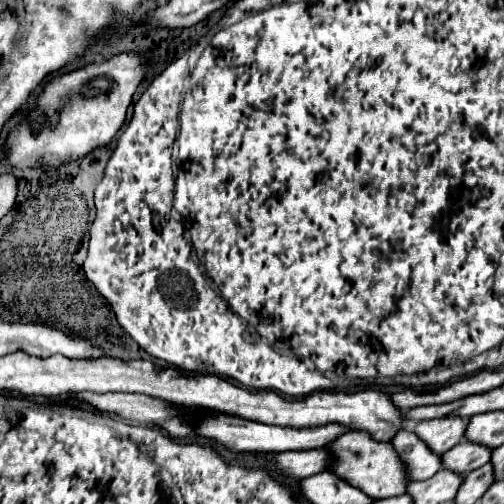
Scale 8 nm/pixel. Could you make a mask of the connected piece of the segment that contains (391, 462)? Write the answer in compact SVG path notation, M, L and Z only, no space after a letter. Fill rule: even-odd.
M346 432L344 436L340 436L340 440L336 440L336 444L326 444L324 448L332 448L332 452L340 456L332 472L336 472L336 476L344 476L348 484L356 484L356 488L368 492L368 496L372 496L374 500L404 494L408 480L404 464L388 442L376 442L370 438L368 432Z

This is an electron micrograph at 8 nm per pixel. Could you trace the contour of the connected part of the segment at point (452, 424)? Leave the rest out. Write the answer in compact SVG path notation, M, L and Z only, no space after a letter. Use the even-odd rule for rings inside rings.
M448 416L448 418L418 422L414 432L416 436L420 436L420 440L424 440L424 444L428 444L428 448L432 448L432 452L444 454L464 438L464 430L466 430L466 420L458 416Z

